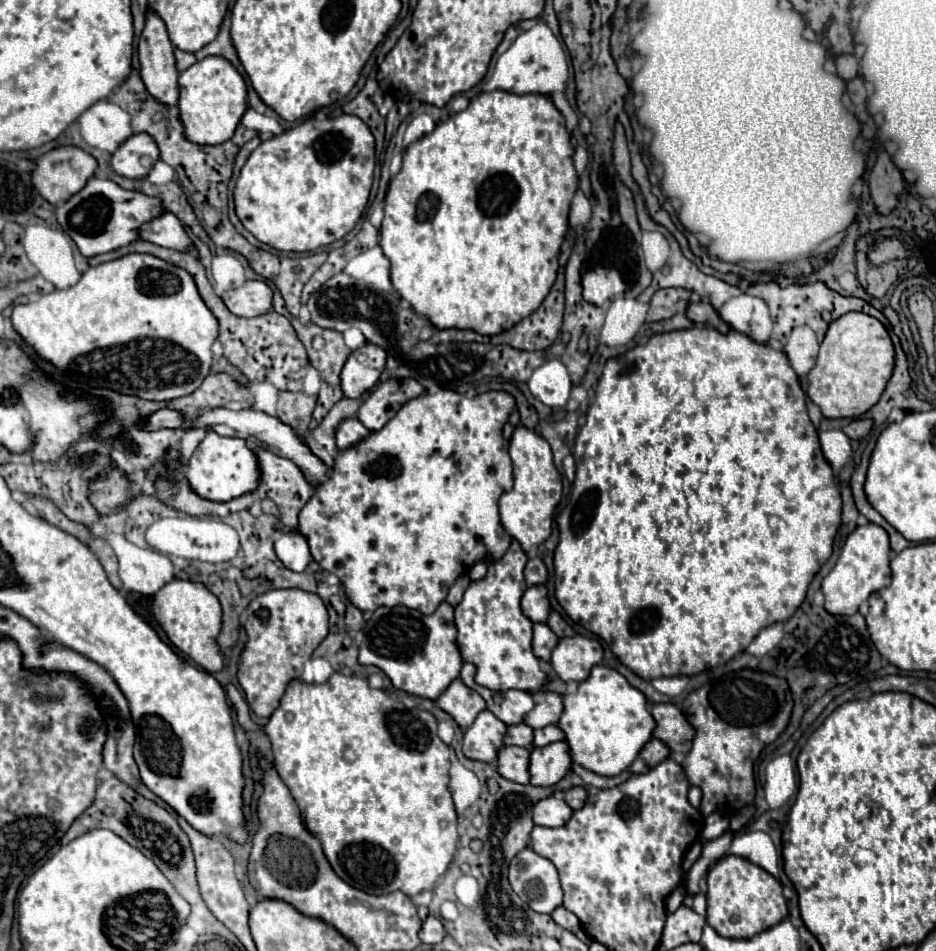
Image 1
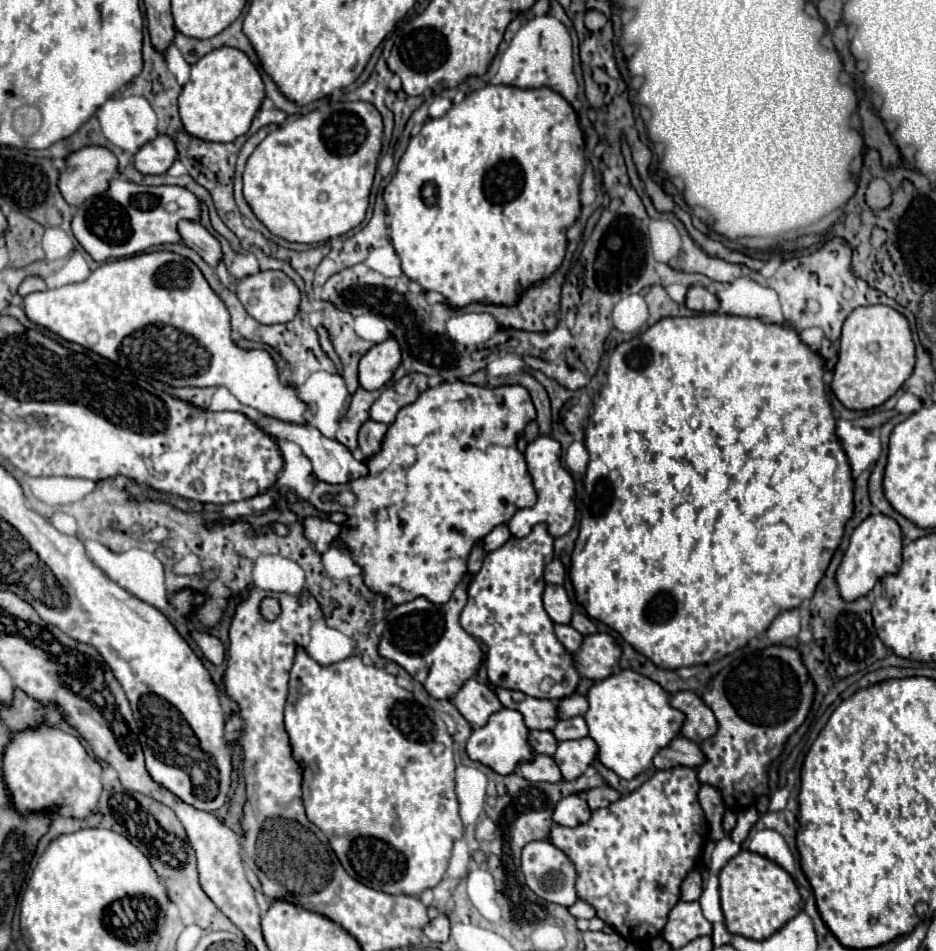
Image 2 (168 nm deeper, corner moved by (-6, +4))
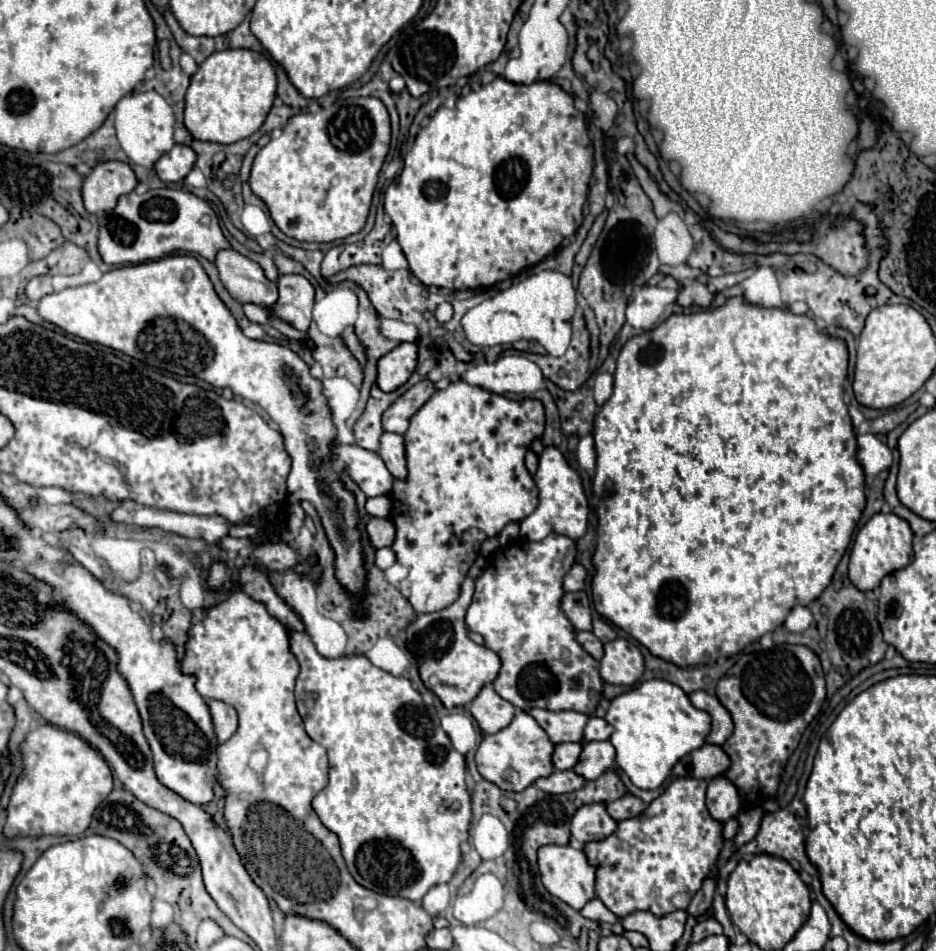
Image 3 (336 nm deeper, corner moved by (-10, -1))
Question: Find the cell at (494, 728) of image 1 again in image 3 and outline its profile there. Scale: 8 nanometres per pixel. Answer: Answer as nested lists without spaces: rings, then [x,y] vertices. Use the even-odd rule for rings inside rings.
[[[517,710],[513,722],[499,730],[497,734],[483,734],[483,740],[477,748],[475,762],[479,774],[497,784],[503,790],[513,790],[521,792],[527,786],[531,786],[537,778],[549,776],[555,768],[551,764],[551,752],[553,752],[553,742],[545,734],[545,730],[523,710]]]

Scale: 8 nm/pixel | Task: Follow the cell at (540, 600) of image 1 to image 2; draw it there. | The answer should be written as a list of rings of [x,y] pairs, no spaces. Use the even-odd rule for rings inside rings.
[[[547,585],[543,593],[545,611],[555,623],[569,623],[573,617],[573,603],[561,585]]]

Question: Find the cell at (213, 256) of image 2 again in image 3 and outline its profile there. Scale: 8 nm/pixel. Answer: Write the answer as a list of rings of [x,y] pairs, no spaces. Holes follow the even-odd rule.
[[[219,250],[215,256],[219,278],[237,302],[253,302],[259,306],[273,306],[277,300],[277,286],[269,282],[253,260],[235,250]]]

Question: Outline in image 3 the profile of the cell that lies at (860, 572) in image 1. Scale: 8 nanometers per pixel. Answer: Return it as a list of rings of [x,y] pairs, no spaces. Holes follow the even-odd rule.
[[[875,514],[859,532],[851,550],[851,560],[849,560],[849,578],[853,582],[853,586],[857,590],[875,590],[883,576],[895,572],[895,570],[903,570],[911,564],[913,558],[913,550],[911,550],[911,542],[913,542],[913,532],[909,528],[909,524],[895,516],[895,514]]]

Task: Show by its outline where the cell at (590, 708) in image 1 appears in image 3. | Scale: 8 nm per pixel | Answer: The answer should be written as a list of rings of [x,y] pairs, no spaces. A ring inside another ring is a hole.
[[[645,680],[637,688],[615,696],[605,720],[613,728],[609,742],[617,752],[617,766],[643,790],[659,788],[671,774],[673,764],[691,750],[701,748],[711,730],[711,716],[697,710],[679,686],[663,680]]]

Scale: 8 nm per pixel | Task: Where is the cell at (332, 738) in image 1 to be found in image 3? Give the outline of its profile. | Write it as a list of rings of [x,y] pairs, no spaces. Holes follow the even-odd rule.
[[[291,632],[291,652],[295,654],[295,658],[301,666],[297,686],[295,686],[295,702],[297,702],[297,710],[303,718],[303,724],[305,724],[305,732],[309,734],[311,740],[325,746],[327,754],[329,754],[329,784],[313,798],[313,810],[317,812],[321,824],[337,834],[345,864],[347,864],[347,868],[357,884],[361,884],[373,892],[379,892],[379,894],[399,896],[399,898],[419,902],[427,894],[429,888],[451,880],[451,876],[461,860],[461,842],[465,842],[469,838],[471,798],[469,798],[469,792],[465,788],[465,758],[463,758],[463,754],[453,750],[449,736],[439,726],[437,712],[433,712],[433,708],[423,702],[421,694],[417,690],[413,690],[413,686],[407,678],[393,676],[393,674],[373,666],[365,656],[343,656],[343,658],[335,658],[335,660],[323,658],[323,656],[319,656],[311,638],[305,632]]]

